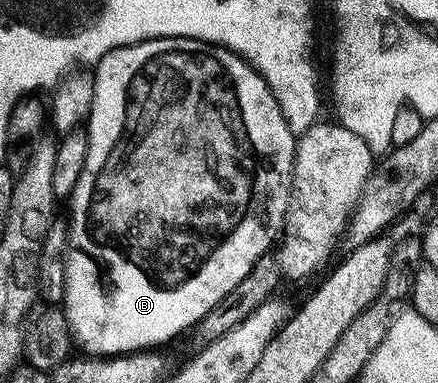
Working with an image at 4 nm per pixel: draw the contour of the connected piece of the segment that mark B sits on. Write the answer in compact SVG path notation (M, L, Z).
M155 38L152 42L142 42L139 46L124 46L121 50L110 52L105 58L100 59L94 70L94 79L96 91L94 92L93 110L91 119L86 126L88 131L88 159L85 160L85 170L82 172L81 178L78 180L70 199L70 205L72 206L70 208L71 214L68 214L70 223L68 228L69 242L67 262L65 264L65 298L62 303L62 309L68 318L69 328L75 345L79 349L81 346L84 349L83 353L85 355L93 358L119 358L126 354L143 354L145 352L159 351L161 348L164 348L160 346L174 341L179 334L184 334L187 330L195 331L203 318L210 312L214 312L214 308L218 308L218 304L222 304L222 300L226 300L226 296L230 296L230 292L234 292L234 288L238 288L238 284L242 284L242 280L246 280L246 276L250 276L250 272L256 267L258 260L265 258L271 251L268 249L272 245L272 249L277 245L278 239L281 237L287 223L288 199L292 196L292 165L295 162L298 138L297 135L292 133L292 129L288 127L284 113L278 108L278 100L272 95L272 89L268 87L266 80L254 67L249 66L238 55L231 54L229 50L221 50L219 46L207 46L204 42L199 42L193 38Z

